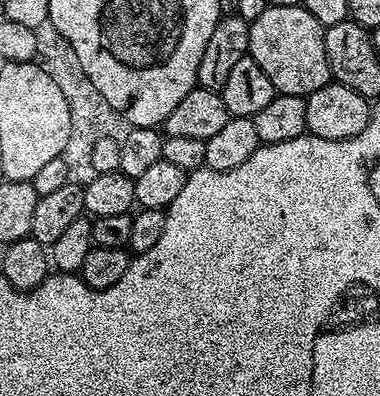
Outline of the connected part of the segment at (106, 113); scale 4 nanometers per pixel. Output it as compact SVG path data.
M50 21L43 22L35 27L34 31L39 65L48 73L55 85L59 86L59 91L66 98L68 109L71 111L71 133L68 134L62 158L67 161L70 180L82 185L87 184L96 174L94 166L91 165L91 154L96 142L104 137L120 141L126 135L129 126L118 111L107 104L99 89L96 89L87 77L75 49L71 47L65 35L59 33Z

